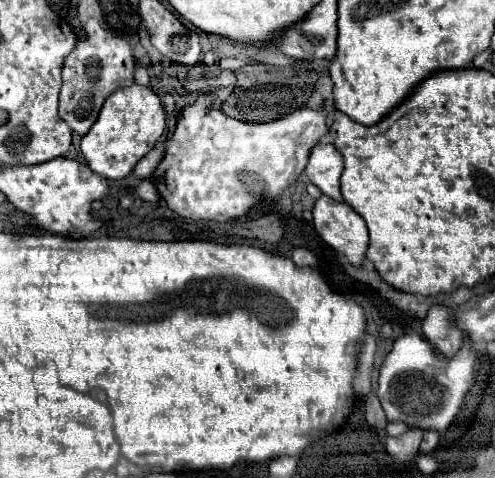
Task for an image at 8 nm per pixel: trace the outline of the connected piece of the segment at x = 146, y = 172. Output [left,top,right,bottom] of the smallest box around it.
[133,142,165,178]

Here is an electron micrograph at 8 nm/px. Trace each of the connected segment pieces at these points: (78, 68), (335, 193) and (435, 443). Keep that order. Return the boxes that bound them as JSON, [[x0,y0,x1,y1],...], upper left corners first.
[[59,18,135,136],[307,144,343,200],[421,430,439,454]]

